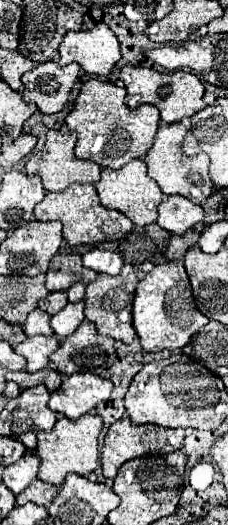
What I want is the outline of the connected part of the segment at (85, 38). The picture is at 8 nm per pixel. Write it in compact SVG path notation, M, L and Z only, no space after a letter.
M97 24L87 32L69 32L59 46L59 64L77 62L87 74L105 78L121 60L119 42L107 24Z

